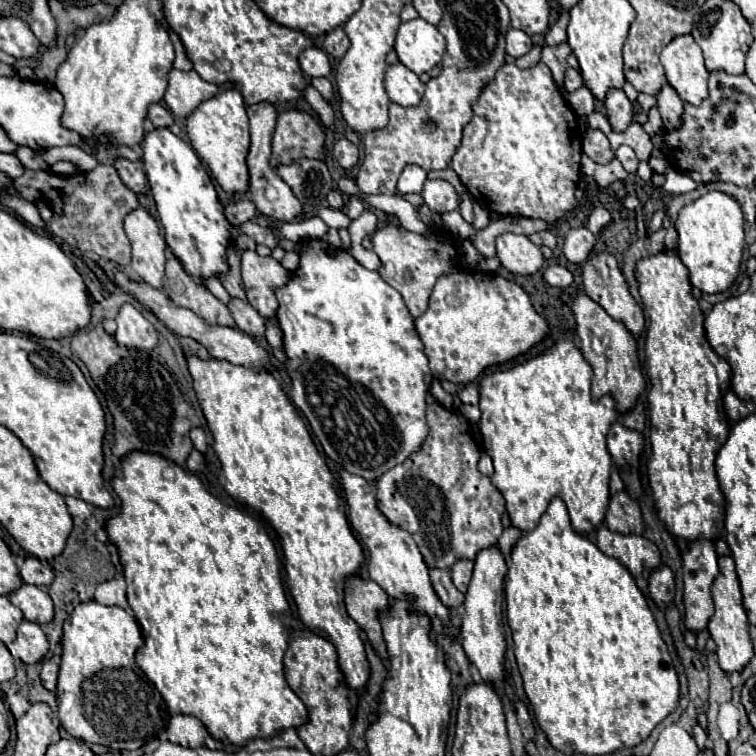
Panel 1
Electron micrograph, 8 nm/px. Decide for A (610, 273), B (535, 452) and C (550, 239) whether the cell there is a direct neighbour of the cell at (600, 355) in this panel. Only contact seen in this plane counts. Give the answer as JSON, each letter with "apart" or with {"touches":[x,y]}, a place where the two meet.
{"A":{"touches":[609,314]},"B":{"touches":[592,376]},"C":"apart"}

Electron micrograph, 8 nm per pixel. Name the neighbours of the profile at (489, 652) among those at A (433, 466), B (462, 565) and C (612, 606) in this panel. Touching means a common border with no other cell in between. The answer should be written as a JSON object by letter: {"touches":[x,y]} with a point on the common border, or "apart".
{"A":{"touches":[483,547]},"B":{"touches":[471,576]},"C":{"touches":[504,579]}}

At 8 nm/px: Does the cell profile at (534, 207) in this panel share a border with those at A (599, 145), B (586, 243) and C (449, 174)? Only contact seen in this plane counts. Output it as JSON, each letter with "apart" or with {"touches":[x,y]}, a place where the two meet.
{"A":{"touches":[581,146]},"B":"apart","C":{"touches":[457,176]}}

